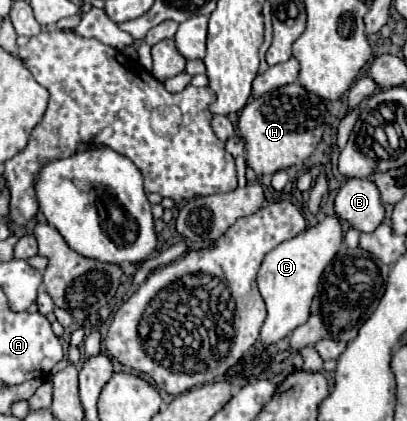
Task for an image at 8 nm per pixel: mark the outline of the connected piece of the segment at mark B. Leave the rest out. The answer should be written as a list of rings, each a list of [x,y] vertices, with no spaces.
[[[350,177],[344,187],[340,187],[334,201],[336,215],[358,231],[374,231],[384,219],[384,203],[380,191],[370,179]]]

